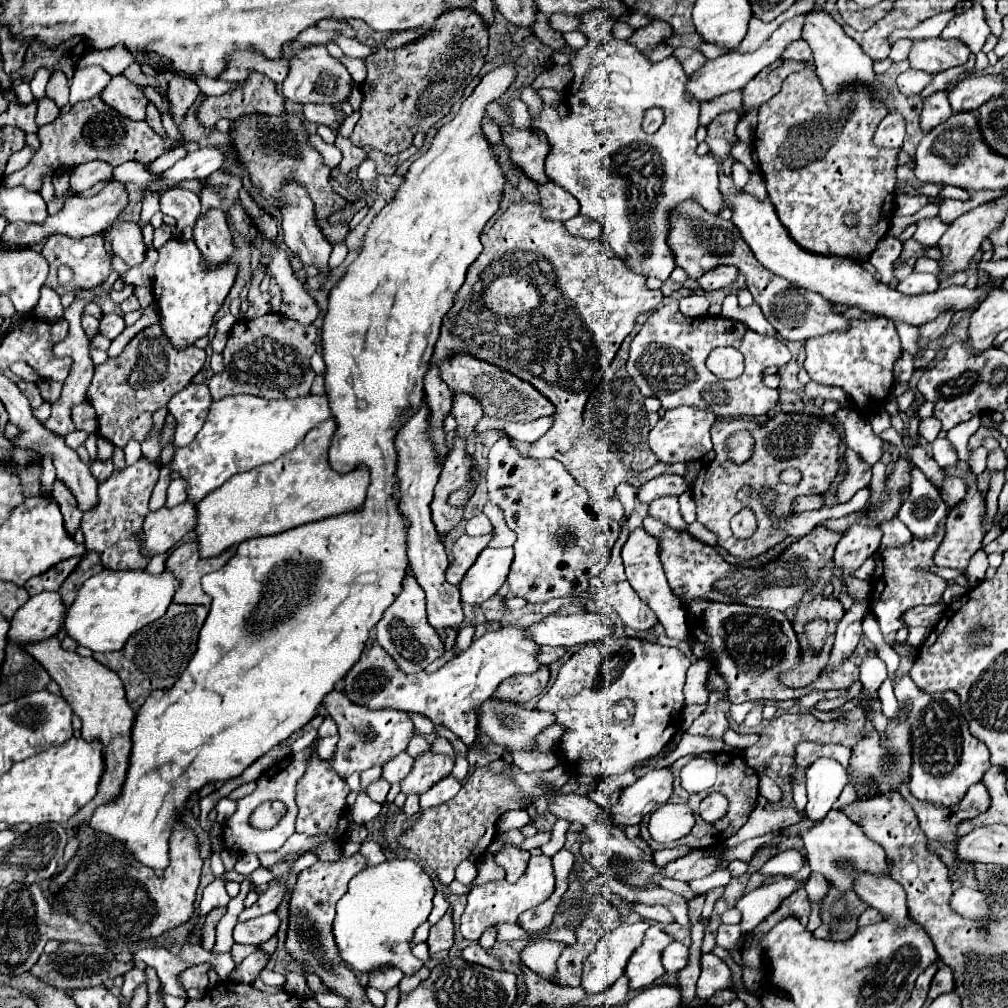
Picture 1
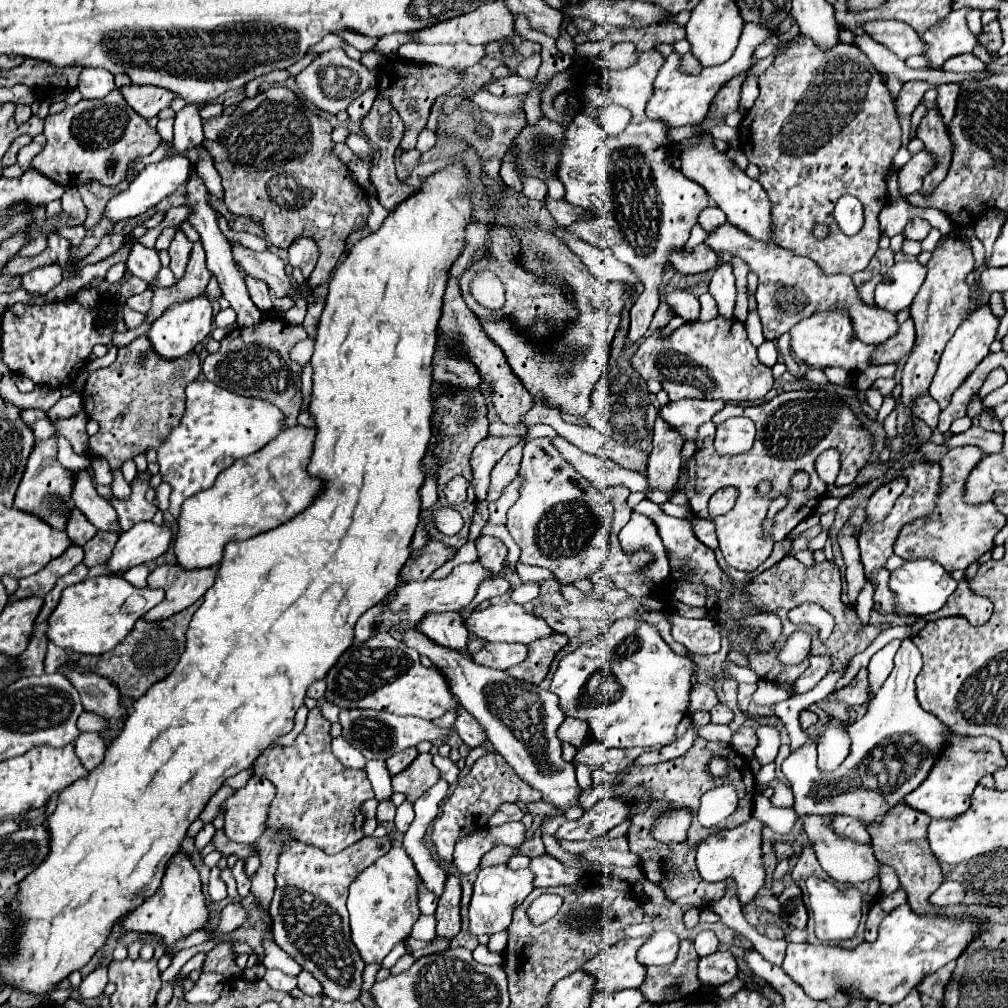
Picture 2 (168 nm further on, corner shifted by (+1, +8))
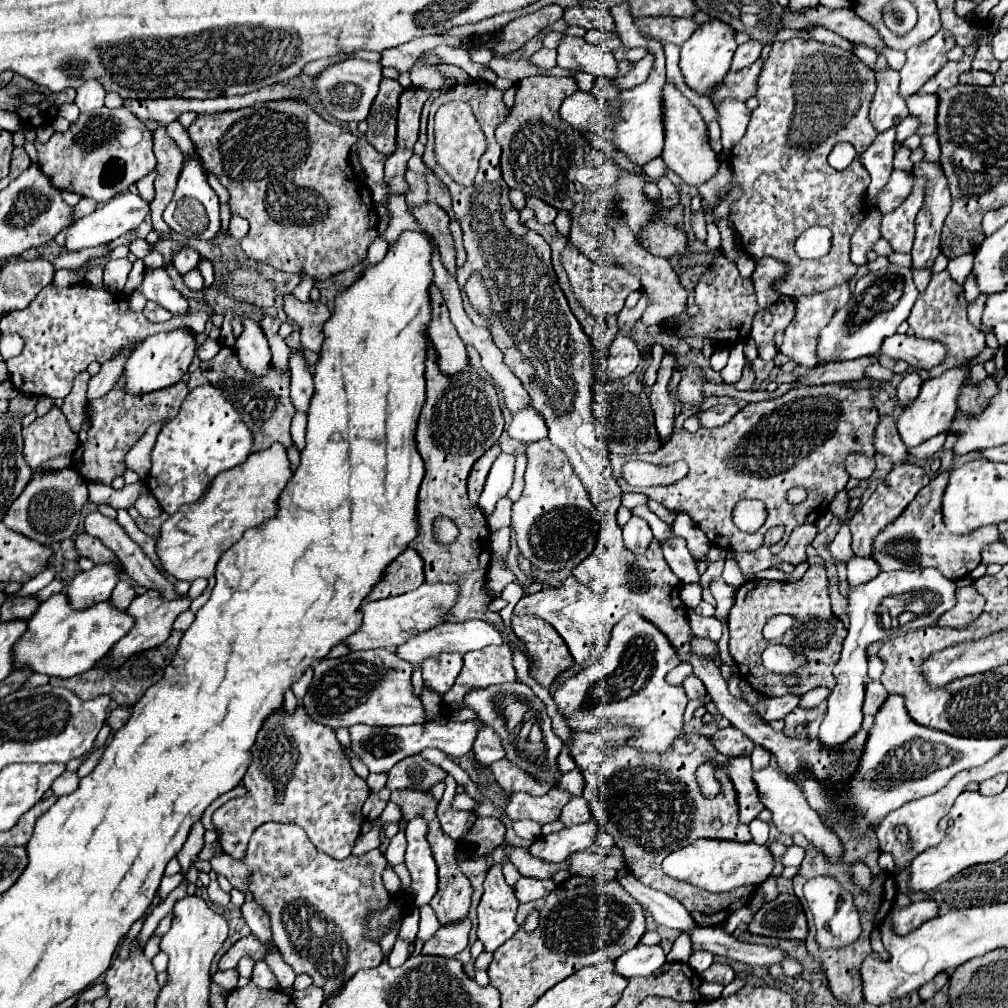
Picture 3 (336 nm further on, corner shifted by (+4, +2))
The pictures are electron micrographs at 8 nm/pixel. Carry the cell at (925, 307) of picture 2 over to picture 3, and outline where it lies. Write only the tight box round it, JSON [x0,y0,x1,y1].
[908,270,986,378]

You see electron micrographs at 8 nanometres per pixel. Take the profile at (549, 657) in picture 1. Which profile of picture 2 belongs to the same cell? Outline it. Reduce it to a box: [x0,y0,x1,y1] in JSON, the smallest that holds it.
[471,644,527,670]

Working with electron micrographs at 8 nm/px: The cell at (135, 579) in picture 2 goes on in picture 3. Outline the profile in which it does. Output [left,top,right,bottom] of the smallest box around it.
[110,580,136,610]

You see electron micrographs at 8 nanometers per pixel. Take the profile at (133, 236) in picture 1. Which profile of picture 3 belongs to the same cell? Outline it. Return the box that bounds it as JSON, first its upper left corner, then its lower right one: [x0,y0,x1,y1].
[140,268,188,314]

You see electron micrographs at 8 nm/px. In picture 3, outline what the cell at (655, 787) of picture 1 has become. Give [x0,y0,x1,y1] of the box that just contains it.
[530,818,600,862]

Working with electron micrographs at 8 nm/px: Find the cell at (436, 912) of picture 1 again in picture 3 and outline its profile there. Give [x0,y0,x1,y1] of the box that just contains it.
[404,816,438,906]

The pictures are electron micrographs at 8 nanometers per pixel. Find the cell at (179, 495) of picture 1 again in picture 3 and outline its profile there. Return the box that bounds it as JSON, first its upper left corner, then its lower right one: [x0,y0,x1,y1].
[134,494,162,518]

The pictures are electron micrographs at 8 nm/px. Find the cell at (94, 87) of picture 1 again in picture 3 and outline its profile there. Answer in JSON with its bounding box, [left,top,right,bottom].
[76,80,104,112]

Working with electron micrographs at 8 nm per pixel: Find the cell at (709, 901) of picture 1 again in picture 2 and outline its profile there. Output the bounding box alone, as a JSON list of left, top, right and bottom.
[639,940,701,1002]

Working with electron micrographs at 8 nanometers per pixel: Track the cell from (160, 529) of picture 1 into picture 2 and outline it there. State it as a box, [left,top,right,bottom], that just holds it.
[107,522,171,574]

